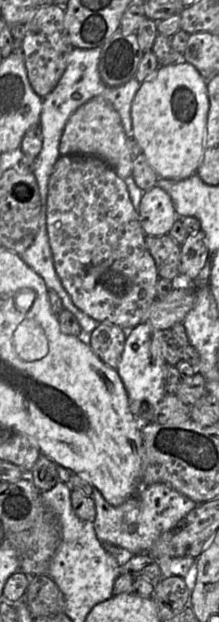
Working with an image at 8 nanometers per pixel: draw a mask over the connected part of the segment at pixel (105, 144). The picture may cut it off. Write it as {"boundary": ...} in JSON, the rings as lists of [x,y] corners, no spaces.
{"boundary":[[[94,97],[80,106],[68,119],[61,140],[61,155],[89,155],[104,160],[124,180],[132,174],[133,156],[121,119],[114,107],[102,97]]]}

